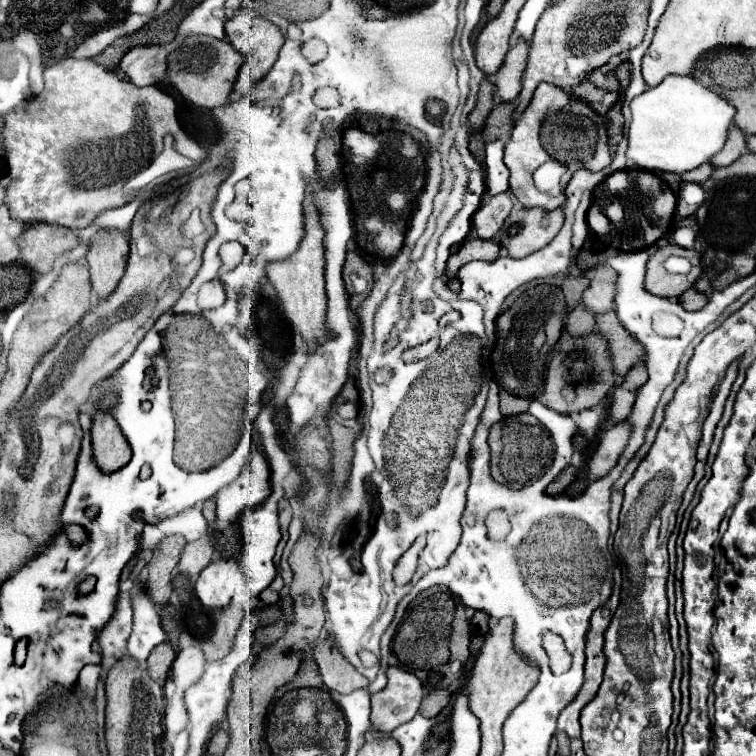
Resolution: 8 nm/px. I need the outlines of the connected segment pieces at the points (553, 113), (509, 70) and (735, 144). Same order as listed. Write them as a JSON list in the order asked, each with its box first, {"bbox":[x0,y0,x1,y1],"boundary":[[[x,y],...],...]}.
[{"bbox":[504,83,606,211],"boundary":[[[542,83],[536,89],[528,109],[516,121],[512,137],[504,149],[504,163],[510,169],[510,193],[524,207],[542,207],[548,211],[562,207],[562,203],[564,203],[562,195],[554,197],[554,195],[538,191],[538,187],[532,179],[534,171],[542,163],[556,159],[562,165],[566,165],[566,169],[568,169],[568,173],[564,177],[564,183],[566,183],[574,171],[578,171],[582,167],[588,169],[588,165],[590,165],[588,161],[596,155],[598,145],[602,145],[604,133],[606,133],[606,119],[602,115],[598,115],[586,101],[580,101],[578,97],[566,93],[564,89],[560,89],[556,85]]]},{"bbox":[496,39,530,103],"boundary":[[[518,39],[516,45],[512,45],[512,49],[508,51],[504,65],[496,73],[496,87],[498,87],[496,95],[500,97],[500,101],[514,103],[514,99],[518,97],[522,89],[522,73],[526,69],[528,49],[530,49],[530,43]]]},{"bbox":[712,123,746,167],"boundary":[[[732,123],[726,145],[722,147],[720,153],[716,153],[716,157],[712,157],[712,165],[716,165],[716,167],[732,165],[744,151],[746,151],[746,135],[744,135],[744,131],[740,127],[736,127]]]}]

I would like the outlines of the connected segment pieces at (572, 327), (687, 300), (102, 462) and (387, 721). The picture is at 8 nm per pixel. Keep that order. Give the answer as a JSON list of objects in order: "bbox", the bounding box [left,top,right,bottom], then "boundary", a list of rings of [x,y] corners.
[{"bbox":[568,305,596,337],"boundary":[[[576,305],[570,313],[568,313],[568,331],[574,337],[582,337],[590,331],[596,329],[596,321],[594,315],[584,307],[584,305]]]},{"bbox":[678,289,708,311],"boundary":[[[696,289],[684,291],[678,299],[680,299],[680,303],[682,303],[682,307],[686,311],[698,311],[698,309],[702,309],[708,303],[708,295],[706,293],[700,293]]]},{"bbox":[92,411,132,473],"boundary":[[[100,411],[94,413],[92,447],[94,447],[94,461],[102,469],[102,473],[122,469],[132,459],[130,445],[122,437],[118,423],[106,413],[100,415]]]},{"bbox":[372,667,424,733],"boundary":[[[400,667],[388,669],[388,685],[372,695],[372,725],[382,733],[392,733],[410,721],[420,709],[424,689],[422,681]]]}]

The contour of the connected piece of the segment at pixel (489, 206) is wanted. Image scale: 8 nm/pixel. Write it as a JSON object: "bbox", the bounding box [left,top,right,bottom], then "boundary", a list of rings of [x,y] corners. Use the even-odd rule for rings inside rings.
{"bbox":[474,193,512,239],"boundary":[[[498,193],[486,199],[474,215],[474,235],[480,239],[492,239],[504,225],[510,211],[512,211],[510,193]]]}

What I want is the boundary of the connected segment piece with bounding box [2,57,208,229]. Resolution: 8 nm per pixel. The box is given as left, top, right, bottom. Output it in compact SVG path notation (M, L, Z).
M62 59L44 69L44 93L30 97L30 101L4 117L2 137L12 177L4 203L10 209L10 215L24 223L44 221L68 229L84 229L92 225L102 211L128 203L122 185L152 163L162 151L162 139L168 133L174 135L176 149L182 155L194 161L204 161L208 157L208 149L182 129L174 97L158 87L136 87L98 65L94 59Z

